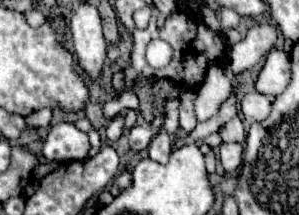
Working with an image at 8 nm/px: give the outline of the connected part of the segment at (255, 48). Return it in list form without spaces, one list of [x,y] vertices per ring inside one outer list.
[[[260,23],[248,29],[246,37],[230,47],[228,63],[232,71],[238,75],[242,71],[252,69],[278,41],[278,29],[272,23]]]

